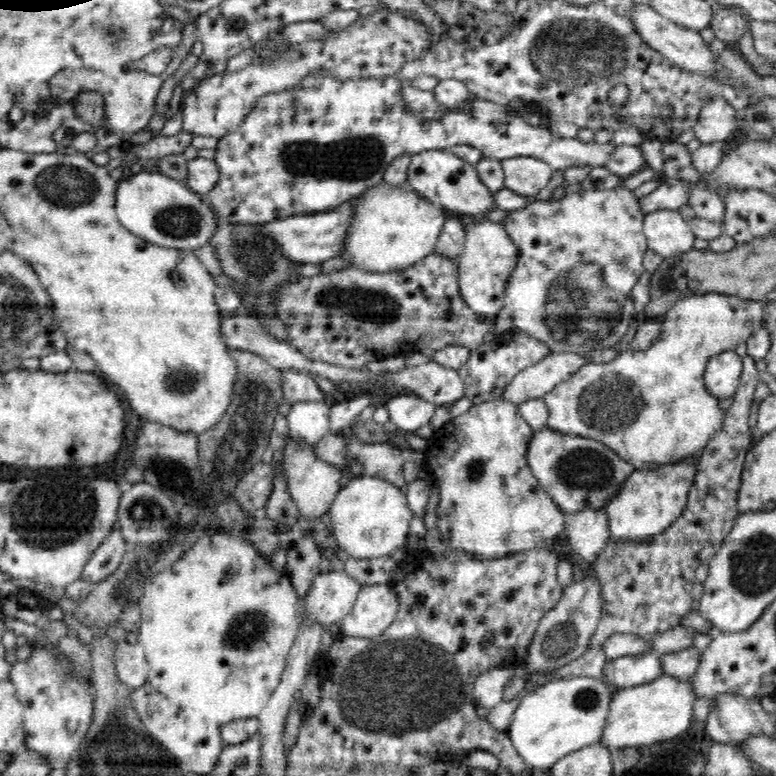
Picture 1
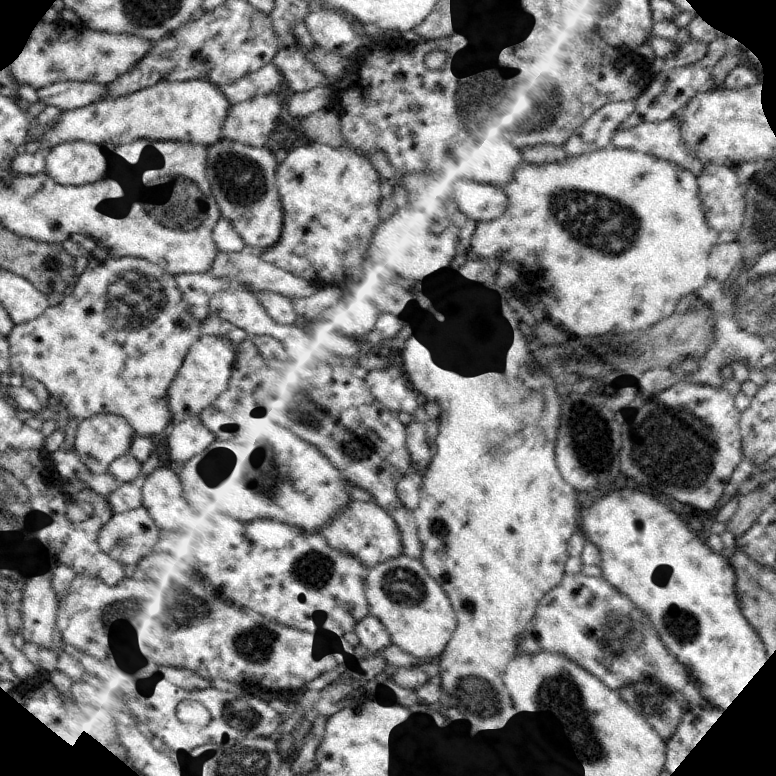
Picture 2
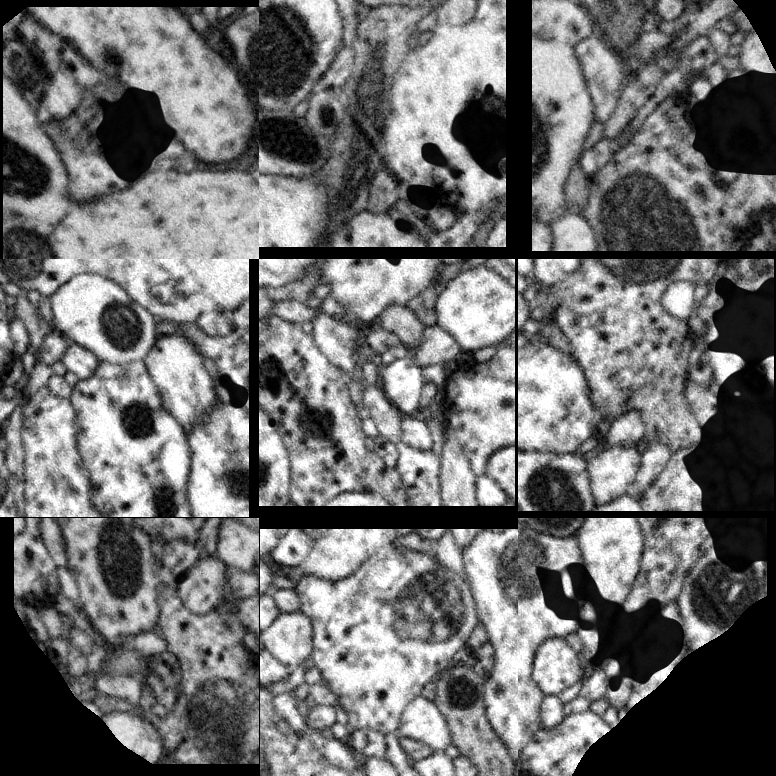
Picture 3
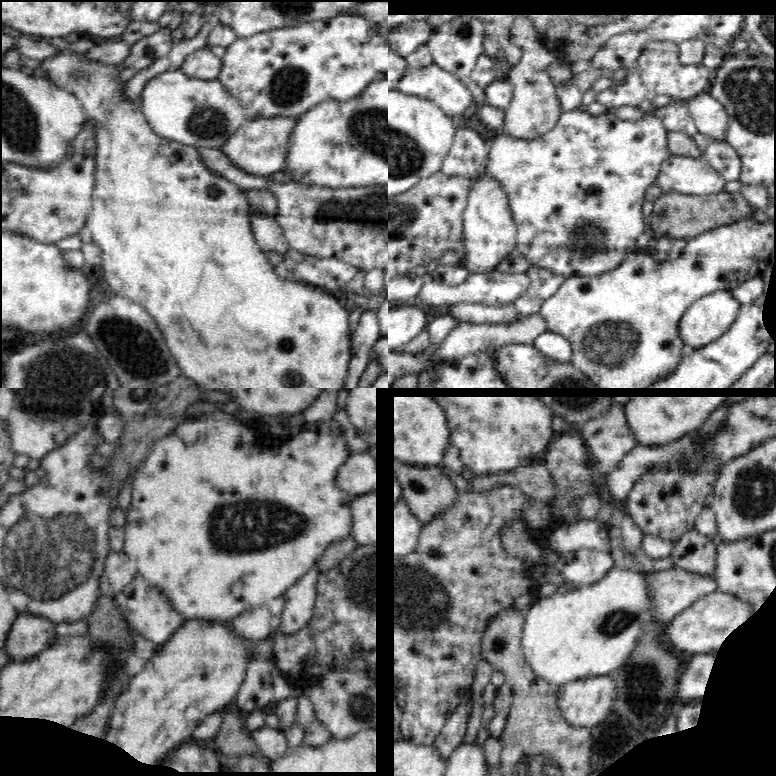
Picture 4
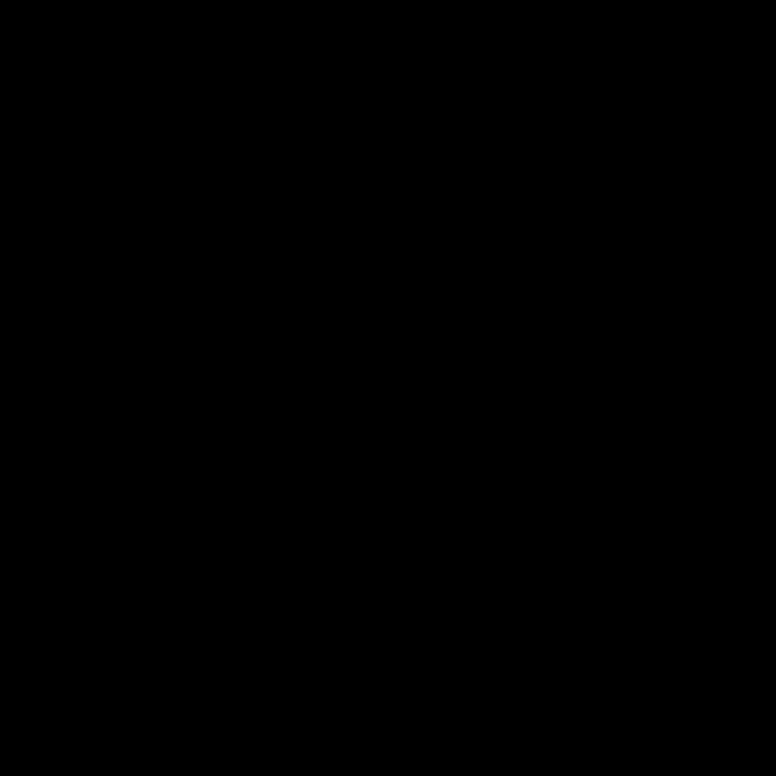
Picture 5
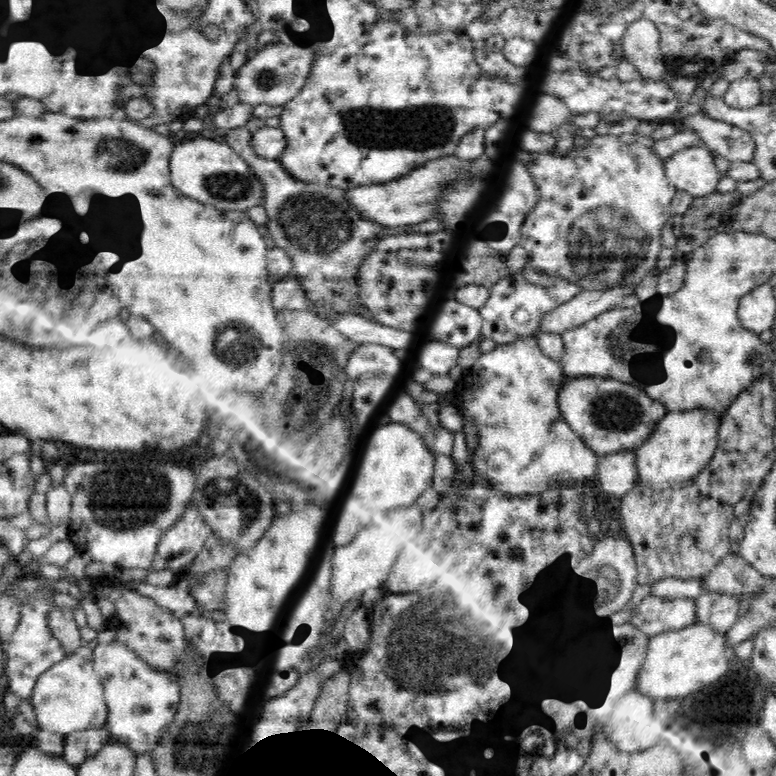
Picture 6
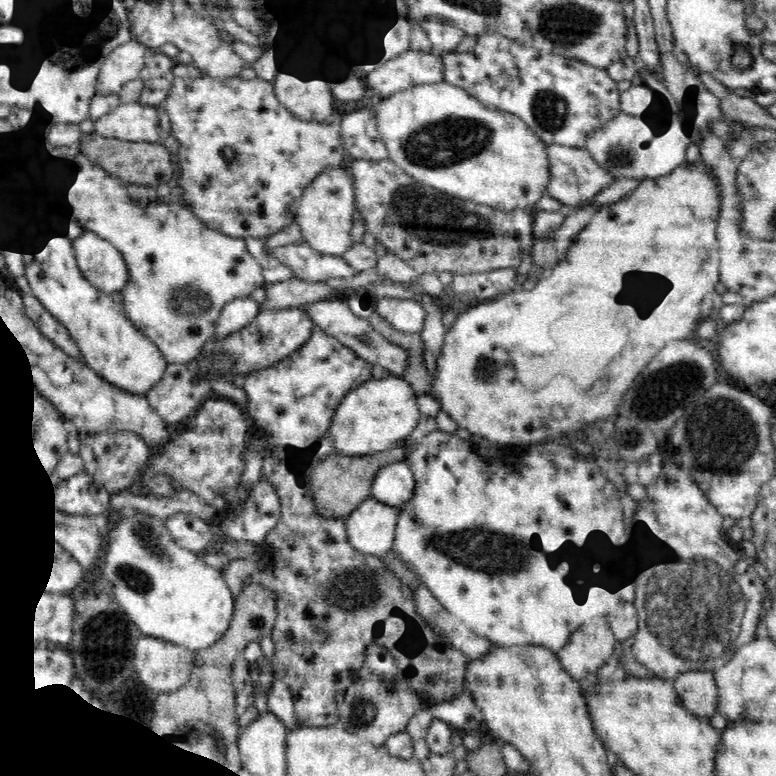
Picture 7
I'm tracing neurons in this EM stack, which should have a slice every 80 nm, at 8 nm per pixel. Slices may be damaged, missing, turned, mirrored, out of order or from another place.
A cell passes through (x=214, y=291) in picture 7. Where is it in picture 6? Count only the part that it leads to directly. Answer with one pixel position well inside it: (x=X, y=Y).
(x=686, y=349)

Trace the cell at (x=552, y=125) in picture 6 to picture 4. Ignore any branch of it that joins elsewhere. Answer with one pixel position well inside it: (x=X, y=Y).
(x=534, y=110)

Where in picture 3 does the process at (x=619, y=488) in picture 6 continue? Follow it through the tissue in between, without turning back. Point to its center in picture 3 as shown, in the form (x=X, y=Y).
(x=612, y=473)

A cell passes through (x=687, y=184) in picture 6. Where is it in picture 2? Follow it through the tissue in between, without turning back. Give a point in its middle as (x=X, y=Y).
(x=22, y=299)

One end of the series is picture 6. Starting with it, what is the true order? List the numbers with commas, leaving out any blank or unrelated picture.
6, 1, 3, 2, 4, 7

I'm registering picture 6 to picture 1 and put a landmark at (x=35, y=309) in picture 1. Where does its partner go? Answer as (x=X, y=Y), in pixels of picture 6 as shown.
(x=89, y=271)

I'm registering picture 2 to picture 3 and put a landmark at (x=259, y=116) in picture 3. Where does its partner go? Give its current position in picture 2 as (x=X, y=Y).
(x=611, y=453)

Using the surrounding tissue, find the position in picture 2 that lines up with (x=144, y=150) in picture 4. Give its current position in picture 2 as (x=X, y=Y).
(x=469, y=604)

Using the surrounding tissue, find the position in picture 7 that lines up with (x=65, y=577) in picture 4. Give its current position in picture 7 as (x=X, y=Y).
(x=674, y=638)

